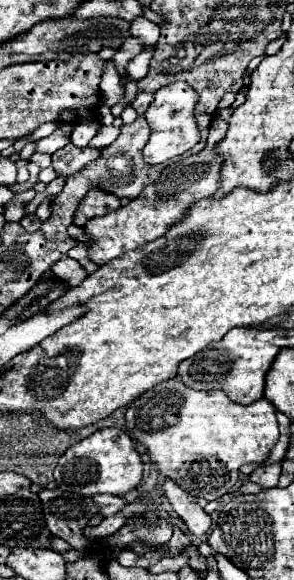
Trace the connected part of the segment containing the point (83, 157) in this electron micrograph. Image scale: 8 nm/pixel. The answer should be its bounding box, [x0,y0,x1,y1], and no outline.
[51,143,107,179]

